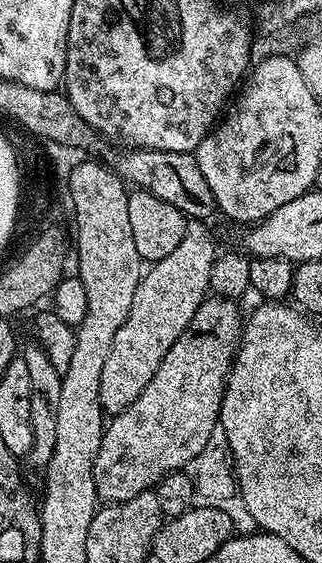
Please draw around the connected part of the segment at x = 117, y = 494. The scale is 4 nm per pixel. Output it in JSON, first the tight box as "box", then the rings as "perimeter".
{"box":[94,296,244,503],"perimeter":[[[207,296],[200,308],[196,308],[196,316],[192,316],[188,328],[184,328],[176,344],[172,344],[168,356],[160,360],[160,368],[156,368],[156,376],[152,376],[148,388],[144,388],[124,412],[114,414],[111,422],[109,419],[105,423],[94,461],[96,492],[103,503],[132,500],[132,496],[154,490],[160,479],[189,467],[190,461],[204,447],[211,445],[213,438],[210,437],[216,434],[219,425],[218,414],[222,411],[226,380],[242,341],[244,314],[238,311],[238,306],[232,298]]]}

